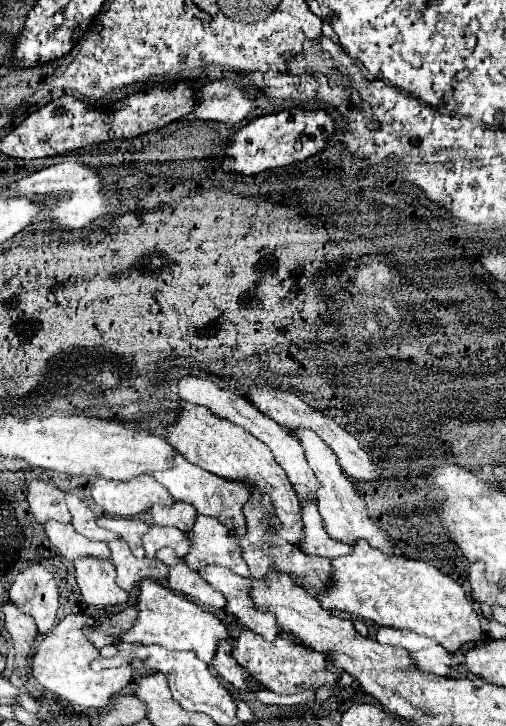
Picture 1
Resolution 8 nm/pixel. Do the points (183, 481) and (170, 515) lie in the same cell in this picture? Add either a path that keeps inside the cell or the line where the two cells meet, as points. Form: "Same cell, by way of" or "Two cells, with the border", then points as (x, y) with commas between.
Two cells, with the border (176, 501), (182, 500), (183, 502), (188, 502), (189, 504), (192, 504), (196, 508), (198, 515)

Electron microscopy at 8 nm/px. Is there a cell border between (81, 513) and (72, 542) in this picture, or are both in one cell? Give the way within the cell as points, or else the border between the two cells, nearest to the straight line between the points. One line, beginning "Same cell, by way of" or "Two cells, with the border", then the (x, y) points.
Two cells, with the border (73, 526), (73, 528), (79, 534), (82, 534), (83, 536), (86, 536), (87, 538), (90, 538), (94, 541), (103, 541), (107, 543)

